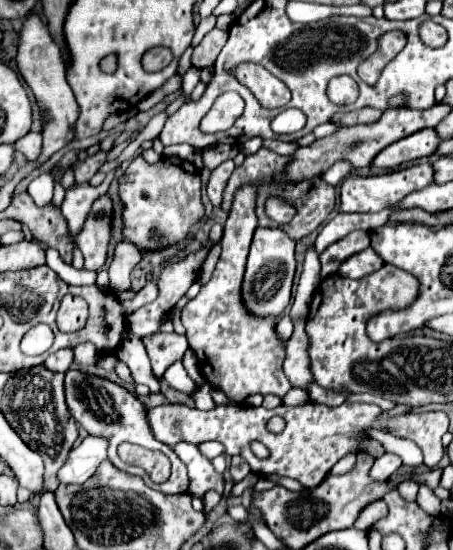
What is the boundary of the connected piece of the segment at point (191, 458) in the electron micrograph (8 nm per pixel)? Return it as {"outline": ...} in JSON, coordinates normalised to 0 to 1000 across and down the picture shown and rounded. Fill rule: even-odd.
{"outline":[[[397,800],[380,815],[384,815],[384,822],[393,825],[393,833],[415,851],[415,865],[419,865],[419,891],[415,891],[415,898],[424,898],[428,905],[442,905],[459,891],[490,895],[490,887],[494,887],[490,862],[481,862],[468,851],[464,836],[450,833],[428,807],[419,807],[411,800]]]}

